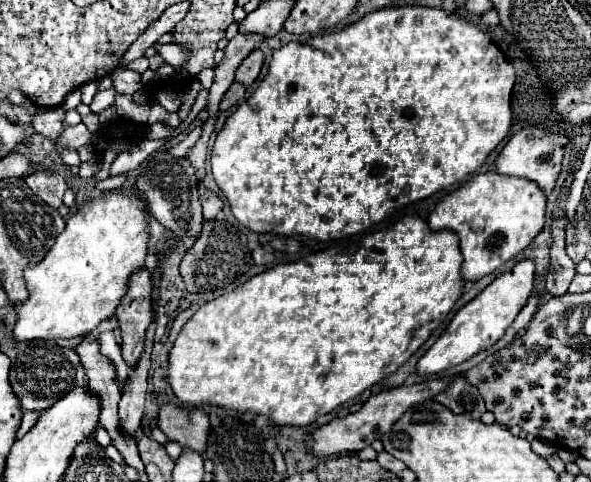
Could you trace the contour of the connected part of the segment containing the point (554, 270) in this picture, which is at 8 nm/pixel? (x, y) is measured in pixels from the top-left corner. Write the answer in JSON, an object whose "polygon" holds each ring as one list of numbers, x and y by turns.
{"polygon":[[553,220,551,266,549,266,549,274,545,278,545,292,549,292,551,296,565,294,575,276,575,264,565,254,565,228,567,228,567,220]]}

